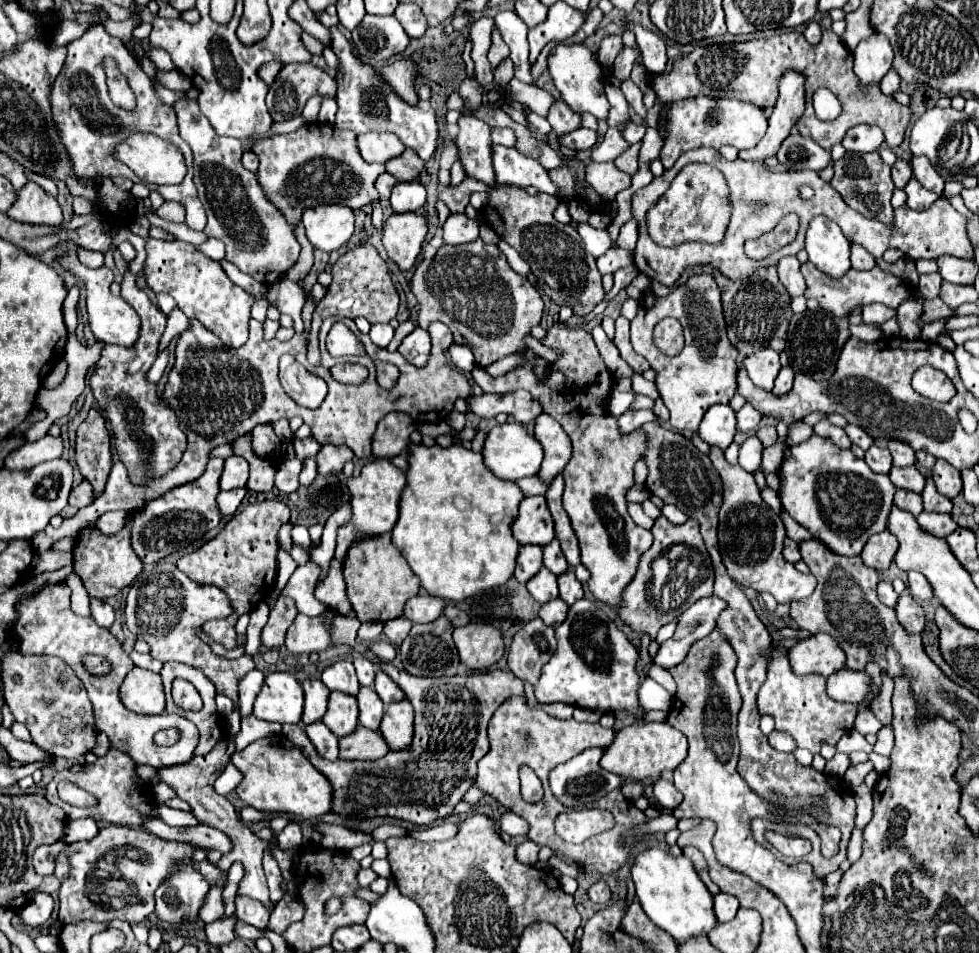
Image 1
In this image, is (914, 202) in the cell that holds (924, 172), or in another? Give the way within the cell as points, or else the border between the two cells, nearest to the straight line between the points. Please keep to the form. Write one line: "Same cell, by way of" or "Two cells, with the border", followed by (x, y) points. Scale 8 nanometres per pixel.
Two cells, with the border (913, 177), (919, 180), (920, 184), (928, 190), (942, 196)

